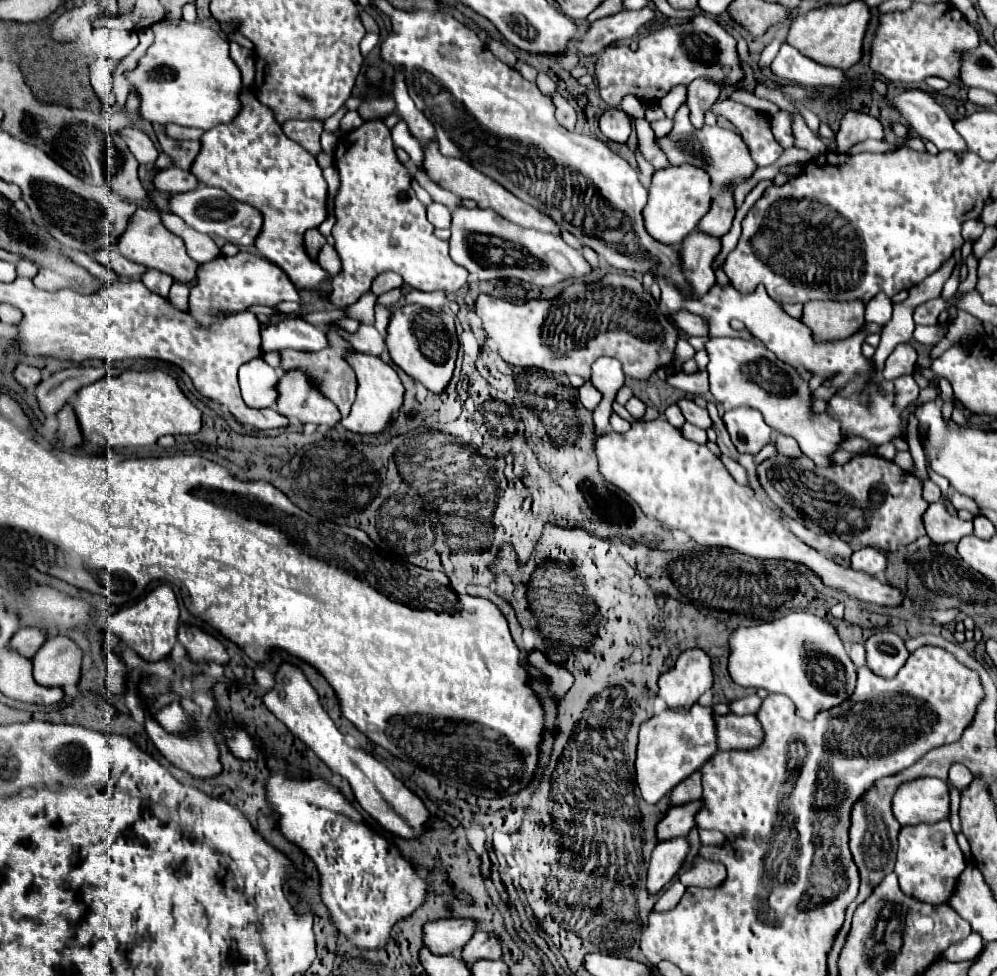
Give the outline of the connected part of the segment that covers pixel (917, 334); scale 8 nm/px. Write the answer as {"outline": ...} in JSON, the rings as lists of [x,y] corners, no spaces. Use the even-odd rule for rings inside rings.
{"outline":[[[916,325],[913,338],[925,345],[935,345],[938,343],[942,337],[944,337],[948,332],[948,325],[943,326],[931,325],[931,326],[921,326]]]}

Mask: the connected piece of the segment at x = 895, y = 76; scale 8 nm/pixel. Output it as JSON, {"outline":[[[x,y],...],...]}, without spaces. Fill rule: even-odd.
{"outline":[[[940,1],[934,5],[926,5],[926,3],[912,3],[910,9],[906,11],[892,11],[892,13],[884,13],[878,17],[878,29],[874,33],[872,39],[872,47],[870,47],[870,67],[874,73],[882,75],[888,83],[920,83],[930,75],[936,77],[944,77],[950,83],[958,83],[958,79],[954,79],[958,75],[958,59],[956,59],[956,49],[970,49],[974,45],[978,45],[978,33],[968,25],[968,21],[964,19],[964,15],[948,1]]]}

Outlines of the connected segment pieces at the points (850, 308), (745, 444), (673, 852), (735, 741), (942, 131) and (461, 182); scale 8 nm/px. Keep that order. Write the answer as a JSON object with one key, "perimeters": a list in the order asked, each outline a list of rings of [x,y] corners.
{"perimeters":[[[[810,301],[800,321],[812,329],[814,341],[840,341],[854,335],[864,323],[862,301]]],[[[732,409],[722,419],[740,453],[756,455],[764,445],[772,443],[772,429],[756,409]]],[[[684,837],[662,841],[654,847],[650,865],[648,865],[648,877],[646,877],[646,889],[648,893],[658,893],[682,867],[682,861],[688,853],[688,843]]],[[[716,715],[714,723],[720,751],[752,747],[762,741],[762,727],[756,715]]],[[[916,89],[904,91],[892,101],[892,105],[920,137],[932,141],[940,151],[952,151],[958,155],[968,151],[962,137],[958,137],[950,117],[930,93]]],[[[432,139],[430,143],[426,143],[422,147],[424,151],[424,169],[428,173],[428,177],[434,177],[434,181],[438,181],[438,185],[442,185],[444,189],[450,189],[454,195],[458,195],[460,199],[472,199],[478,203],[478,207],[486,209],[494,209],[496,213],[500,213],[502,217],[506,217],[510,223],[514,225],[520,225],[520,227],[526,227],[526,229],[536,229],[536,231],[544,231],[544,233],[554,233],[554,235],[560,235],[560,229],[558,225],[546,217],[544,213],[540,213],[538,209],[534,209],[532,205],[526,205],[524,201],[520,201],[518,197],[514,197],[508,189],[504,189],[500,183],[496,183],[494,179],[486,177],[484,173],[476,171],[470,163],[462,161],[462,159],[456,159],[456,157],[446,157],[438,151],[438,141]]]]}

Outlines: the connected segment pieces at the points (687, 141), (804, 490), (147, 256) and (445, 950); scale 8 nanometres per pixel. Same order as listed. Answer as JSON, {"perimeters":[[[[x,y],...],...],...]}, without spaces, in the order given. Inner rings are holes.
{"perimeters":[[[[682,105],[674,117],[674,129],[668,137],[658,139],[658,143],[662,145],[664,153],[668,155],[670,165],[694,165],[694,167],[702,167],[708,177],[712,187],[736,187],[742,179],[748,179],[754,175],[754,171],[758,169],[758,165],[750,159],[750,151],[746,147],[746,143],[742,141],[742,137],[730,129],[722,129],[722,127],[708,127],[704,125],[704,129],[696,131],[690,125],[688,119],[688,109],[686,105]]],[[[776,455],[758,465],[758,477],[768,497],[784,515],[818,535],[842,539],[852,551],[864,547],[892,551],[926,535],[924,513],[928,503],[922,497],[922,481],[890,459],[860,455],[846,465],[818,469],[804,455],[798,459]]],[[[140,207],[134,213],[134,217],[130,217],[130,227],[126,227],[126,233],[118,239],[118,247],[116,249],[124,257],[128,257],[130,261],[134,261],[138,265],[144,265],[148,269],[158,269],[158,271],[164,271],[164,273],[172,275],[174,281],[192,283],[192,281],[198,279],[198,267],[200,267],[200,263],[196,263],[186,253],[184,241],[164,227],[160,211],[156,211],[156,209],[142,209]]],[[[438,919],[424,925],[422,943],[434,955],[458,955],[472,933],[474,921],[470,919]]]]}

